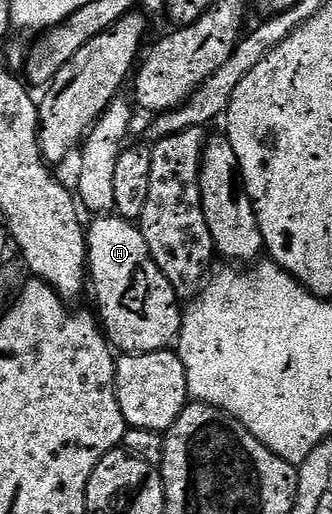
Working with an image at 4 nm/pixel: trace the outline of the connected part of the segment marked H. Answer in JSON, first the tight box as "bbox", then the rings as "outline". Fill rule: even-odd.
{"bbox":[87,215,183,353],"outline":[[[99,215],[94,218],[95,221],[90,222],[87,234],[87,268],[89,270],[90,284],[95,284],[95,301],[99,304],[98,320],[101,322],[101,328],[107,334],[108,341],[116,350],[128,353],[152,353],[153,351],[161,351],[162,349],[171,349],[176,344],[179,336],[179,329],[183,326],[183,315],[181,312],[180,298],[175,296],[173,287],[169,283],[169,279],[165,279],[165,275],[161,275],[161,267],[157,267],[157,263],[153,263],[153,259],[149,255],[149,243],[145,243],[145,235],[141,235],[138,224],[127,221],[124,217],[118,215]]]}

